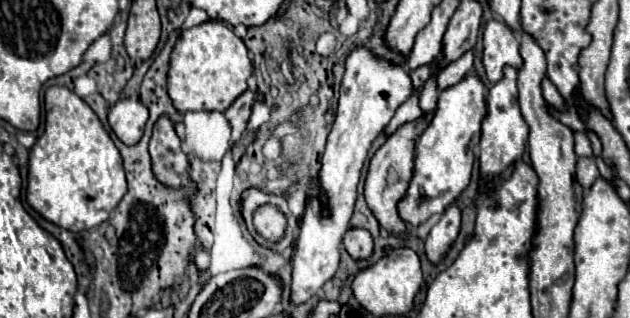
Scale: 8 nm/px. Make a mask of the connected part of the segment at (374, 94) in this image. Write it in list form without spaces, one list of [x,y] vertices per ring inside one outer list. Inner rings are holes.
[[[356,46],[346,58],[346,72],[340,84],[340,100],[336,120],[326,140],[326,150],[320,160],[318,186],[320,196],[306,200],[306,210],[300,220],[300,236],[292,256],[292,286],[290,302],[308,302],[326,280],[334,276],[340,262],[342,236],[350,226],[350,216],[356,202],[356,188],[368,150],[376,136],[392,120],[396,108],[412,96],[410,76],[402,64],[380,58],[368,46]],[[328,210],[328,214],[324,214]]]

